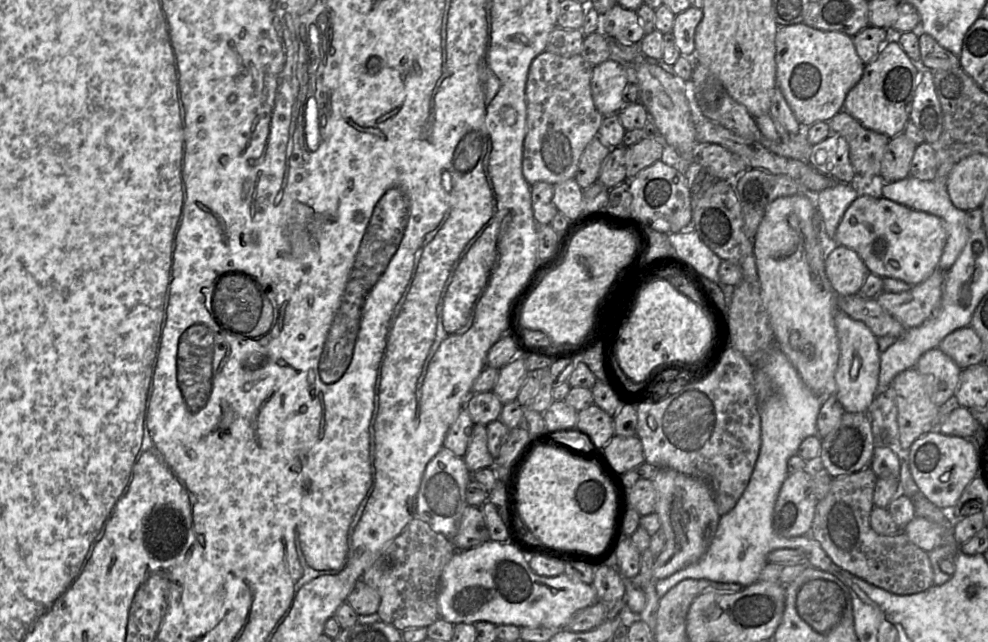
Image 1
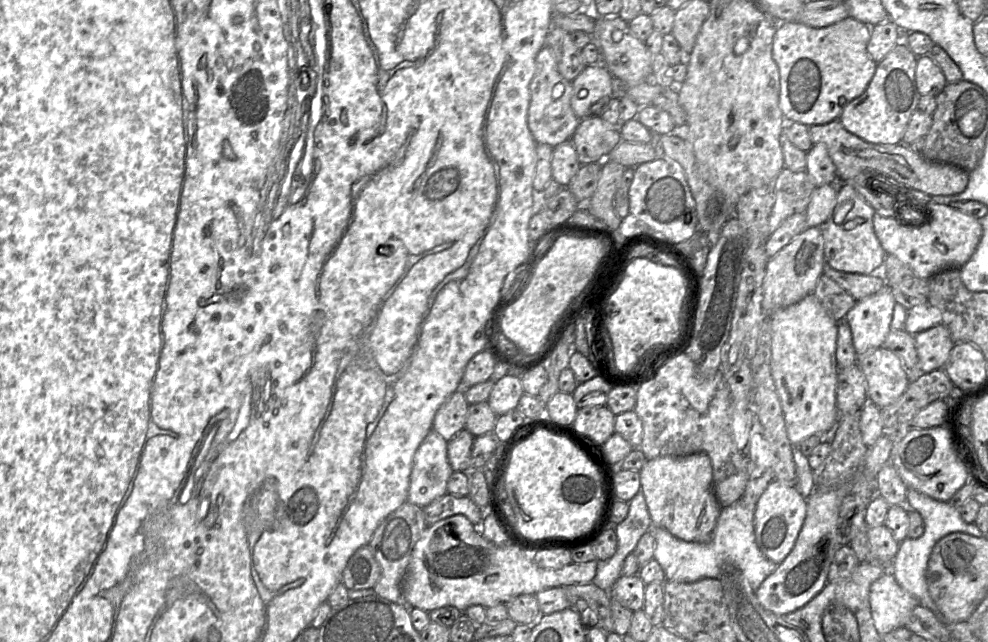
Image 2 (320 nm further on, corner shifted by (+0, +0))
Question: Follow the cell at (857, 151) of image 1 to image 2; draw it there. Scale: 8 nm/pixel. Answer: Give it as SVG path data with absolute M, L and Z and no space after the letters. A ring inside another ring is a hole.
M839 120L809 127L813 144L824 144L836 168L838 181L850 181L864 170L875 170L908 188L930 196L950 196L965 190L969 172L951 164L930 161L921 153L912 151L906 144L879 145L866 142L847 131Z

